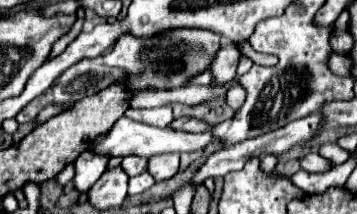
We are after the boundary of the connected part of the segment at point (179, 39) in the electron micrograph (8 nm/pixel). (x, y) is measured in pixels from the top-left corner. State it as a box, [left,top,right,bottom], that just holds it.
[16,28,222,124]

